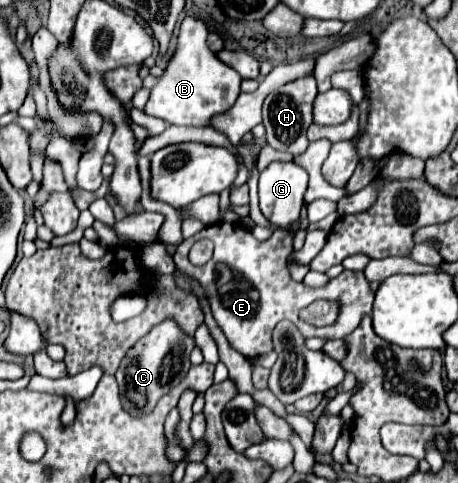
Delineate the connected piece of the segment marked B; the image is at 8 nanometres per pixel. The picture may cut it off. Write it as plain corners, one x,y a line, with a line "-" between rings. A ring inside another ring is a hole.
185,17
179,31
179,47
173,55
165,75
153,87
147,101
145,113
159,117
173,125
193,125
207,127
209,119
217,113
227,111
239,95
241,77
231,67
221,63
213,51
207,47
207,27
195,17

